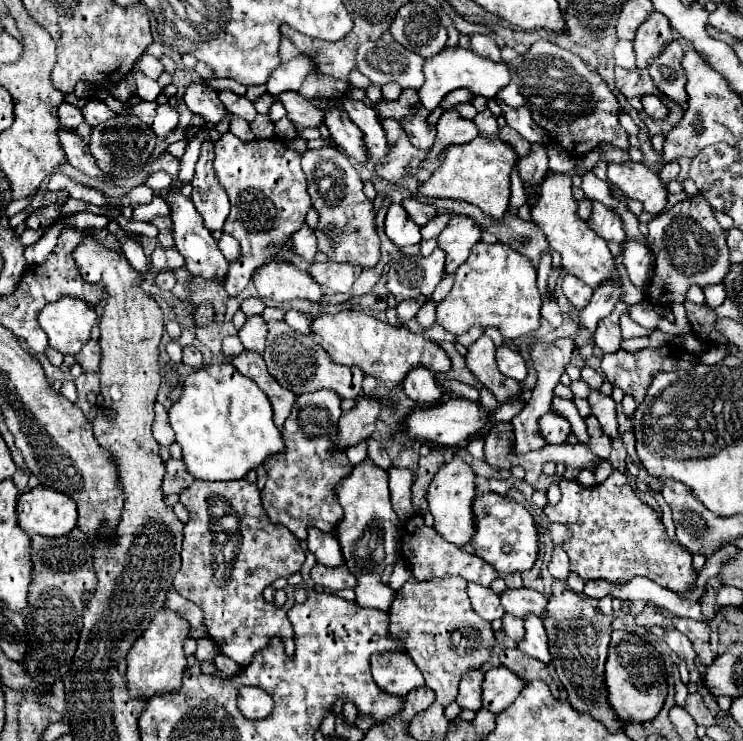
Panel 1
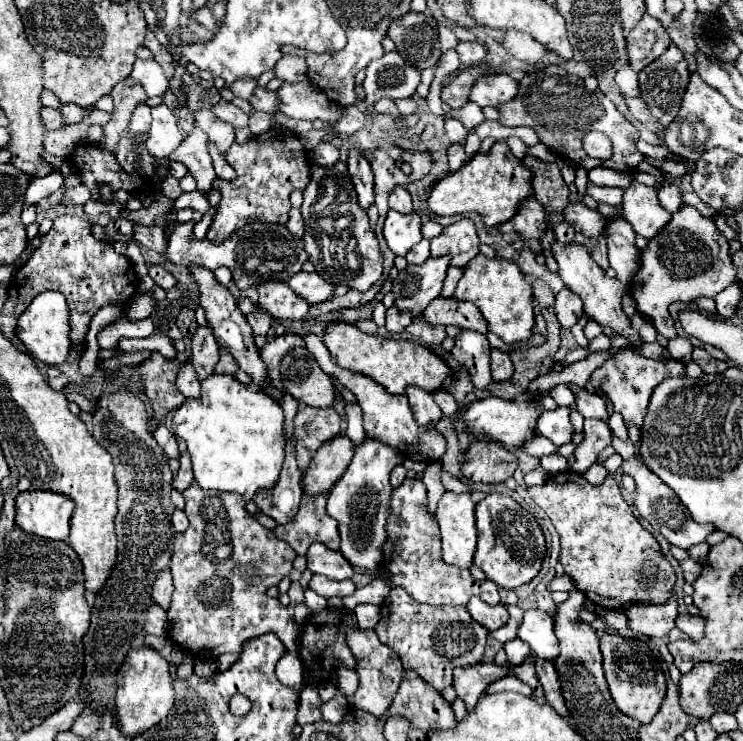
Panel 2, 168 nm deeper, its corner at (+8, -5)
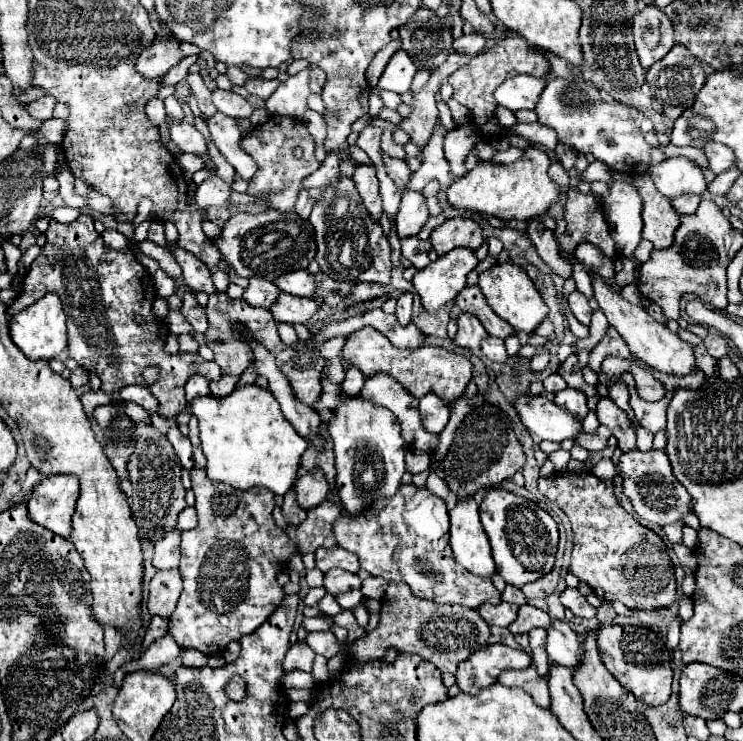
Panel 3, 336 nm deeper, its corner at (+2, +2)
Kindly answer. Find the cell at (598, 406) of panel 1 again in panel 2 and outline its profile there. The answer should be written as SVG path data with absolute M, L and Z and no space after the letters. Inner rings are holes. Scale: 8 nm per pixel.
M570 384L570 390L576 396L576 410L582 416L590 416L590 418L602 418L608 420L608 412L606 412L606 402L598 396L588 392L586 388L580 388L576 384Z

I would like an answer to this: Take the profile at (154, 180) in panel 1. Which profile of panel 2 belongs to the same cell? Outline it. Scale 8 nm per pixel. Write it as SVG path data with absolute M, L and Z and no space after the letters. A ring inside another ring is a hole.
M166 104L152 108L152 128L148 134L150 138L146 142L146 148L152 156L160 158L174 152L184 140L184 132L180 130L174 112Z

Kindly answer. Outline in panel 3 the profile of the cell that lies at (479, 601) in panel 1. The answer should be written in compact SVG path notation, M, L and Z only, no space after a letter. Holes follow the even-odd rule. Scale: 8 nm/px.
M500 603L500 605L480 605L478 607L478 613L482 615L482 619L488 623L488 625L498 625L498 627L508 627L516 615L518 615L518 605L512 605L512 603Z

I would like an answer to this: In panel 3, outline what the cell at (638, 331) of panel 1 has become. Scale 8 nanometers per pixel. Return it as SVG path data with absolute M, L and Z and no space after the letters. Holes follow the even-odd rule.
M520 395L512 405L528 433L538 439L560 443L562 439L574 439L582 431L582 423L576 417L556 407L544 395Z

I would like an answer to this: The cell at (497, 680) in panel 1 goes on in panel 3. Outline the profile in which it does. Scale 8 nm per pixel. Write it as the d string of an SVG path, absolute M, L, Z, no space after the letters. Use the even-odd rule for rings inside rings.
M528 667L522 671L506 671L498 677L498 683L506 685L506 687L522 687L534 699L534 703L540 707L550 705L548 683L534 671L534 667Z

